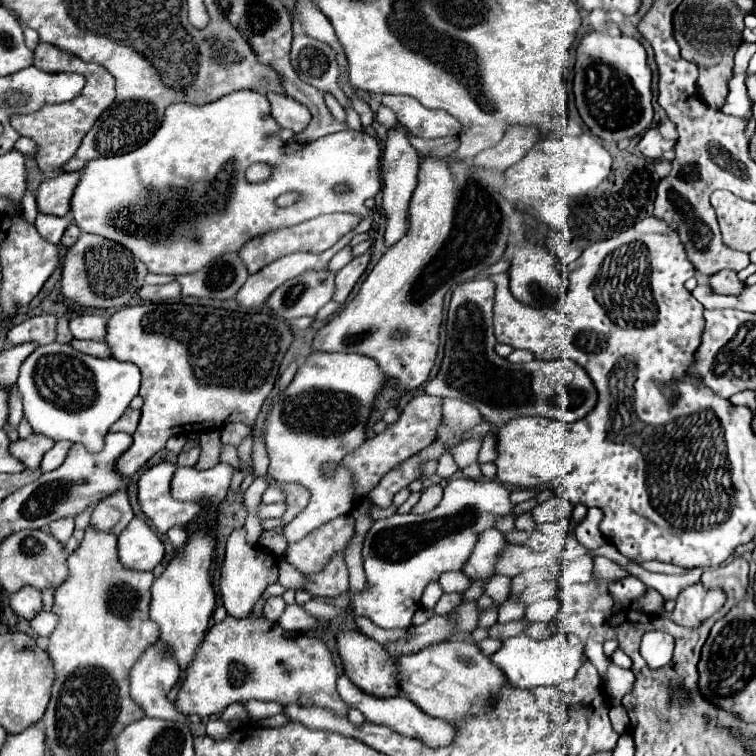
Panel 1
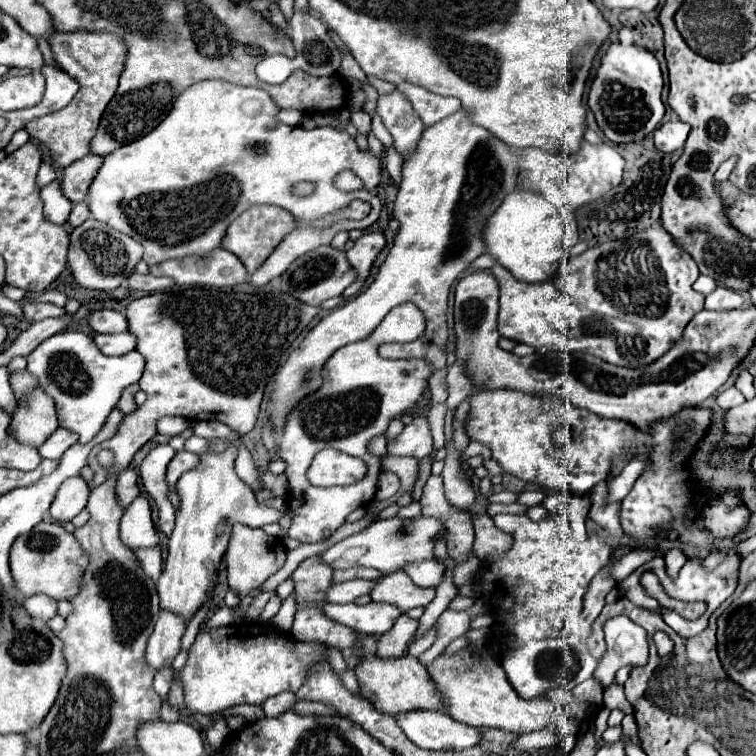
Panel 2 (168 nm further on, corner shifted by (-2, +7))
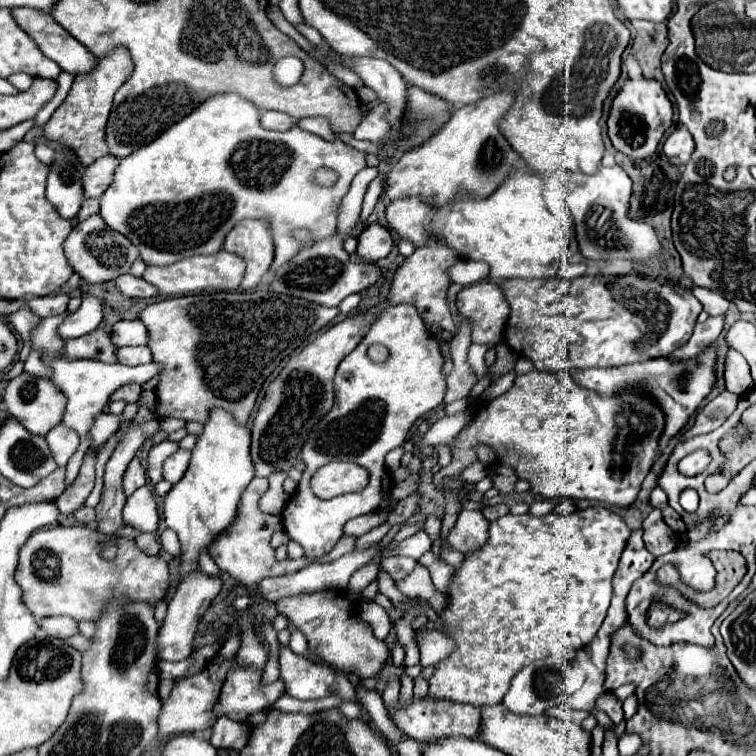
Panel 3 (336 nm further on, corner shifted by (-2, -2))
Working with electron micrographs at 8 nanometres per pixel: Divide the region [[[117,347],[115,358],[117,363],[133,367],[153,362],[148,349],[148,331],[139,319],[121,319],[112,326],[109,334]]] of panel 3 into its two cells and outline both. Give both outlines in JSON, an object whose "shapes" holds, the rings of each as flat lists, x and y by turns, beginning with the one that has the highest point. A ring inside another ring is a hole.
{"shapes":[[[121,319,109,334,116,347,141,346,148,343,148,331,139,319]],[[148,345,117,347,115,358,117,363,128,367,153,362]]]}

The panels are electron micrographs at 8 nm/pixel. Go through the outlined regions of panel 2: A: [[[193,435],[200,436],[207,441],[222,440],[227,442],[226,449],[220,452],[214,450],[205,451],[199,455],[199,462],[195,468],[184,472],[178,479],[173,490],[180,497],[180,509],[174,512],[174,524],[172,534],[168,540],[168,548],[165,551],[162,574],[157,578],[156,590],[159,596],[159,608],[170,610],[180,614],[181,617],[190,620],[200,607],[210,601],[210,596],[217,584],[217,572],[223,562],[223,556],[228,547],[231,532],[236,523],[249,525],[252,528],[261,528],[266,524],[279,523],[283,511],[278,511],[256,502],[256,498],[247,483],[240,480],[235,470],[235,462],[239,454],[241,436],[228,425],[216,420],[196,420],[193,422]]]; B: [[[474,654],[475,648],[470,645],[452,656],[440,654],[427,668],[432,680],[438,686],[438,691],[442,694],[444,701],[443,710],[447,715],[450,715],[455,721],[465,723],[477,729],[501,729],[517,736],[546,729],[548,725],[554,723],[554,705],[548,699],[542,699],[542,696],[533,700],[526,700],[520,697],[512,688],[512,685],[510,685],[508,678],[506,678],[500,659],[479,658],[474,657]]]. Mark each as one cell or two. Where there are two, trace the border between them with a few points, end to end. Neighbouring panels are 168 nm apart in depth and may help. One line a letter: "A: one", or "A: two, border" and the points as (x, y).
A: one
B: one

